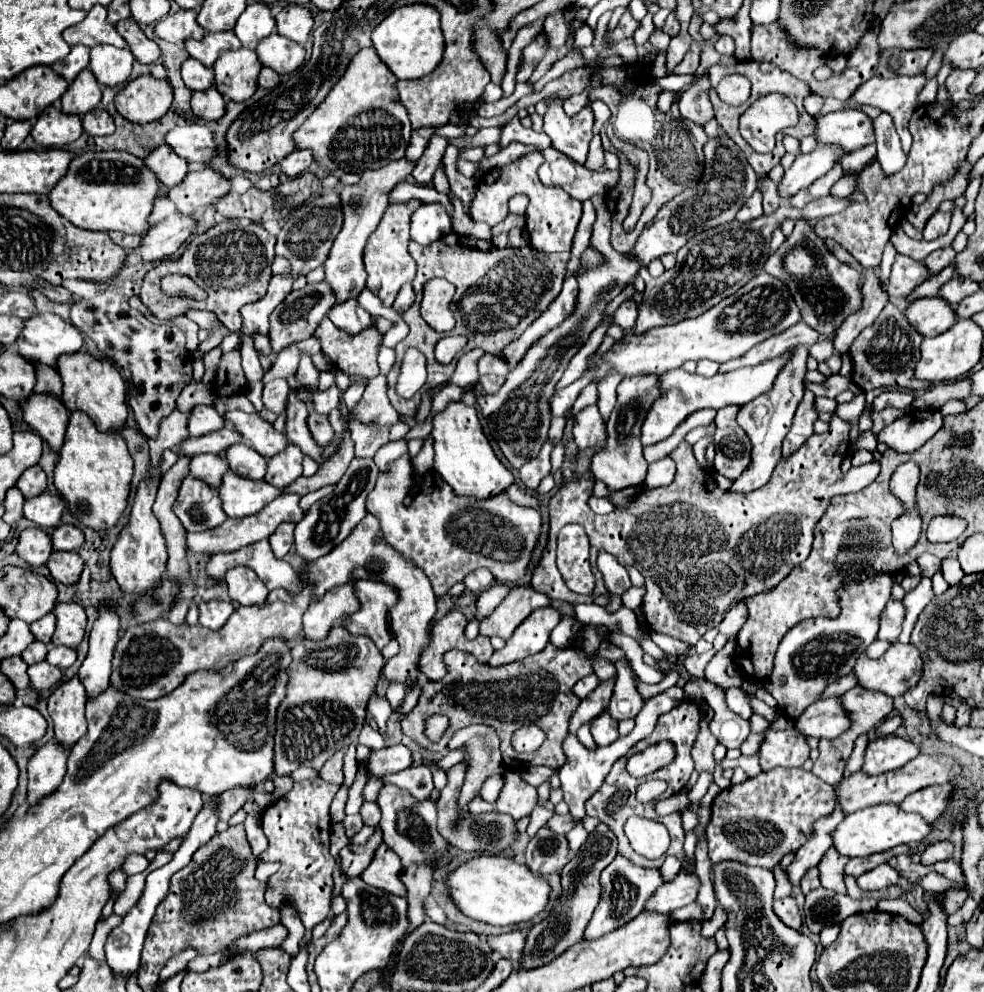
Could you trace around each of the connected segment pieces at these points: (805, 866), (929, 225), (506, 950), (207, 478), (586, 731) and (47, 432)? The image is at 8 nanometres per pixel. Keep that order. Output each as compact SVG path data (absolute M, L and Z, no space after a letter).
M836 806L836 810L828 816L828 818L822 818L814 824L814 836L802 846L802 850L796 852L794 860L790 866L784 868L786 876L788 876L788 882L792 886L800 886L804 874L818 866L818 862L822 860L822 856L826 854L826 850L832 846L832 838L830 838L830 832L834 832L834 828L838 826L838 822L844 818L842 814L842 808Z
M934 212L924 226L924 240L934 240L934 238L946 234L948 226L950 226L950 214Z
M514 930L502 936L488 936L488 944L500 952L504 958L518 962L522 958L522 950L526 946L526 934L522 930Z
M198 454L190 458L190 476L200 478L212 488L218 488L222 482L222 476L228 472L226 458L218 454Z
M590 723L584 724L582 728L576 732L576 736L586 748L593 750L597 747L590 733Z
M34 392L30 398L26 398L26 408L22 404L22 418L50 444L52 450L60 450L68 420L68 410L64 408L62 400L46 392Z

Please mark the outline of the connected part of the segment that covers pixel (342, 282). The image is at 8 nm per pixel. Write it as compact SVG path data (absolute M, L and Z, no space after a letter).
M400 158L398 162L390 162L390 164L386 164L378 170L366 170L358 184L344 186L340 190L342 208L344 208L344 226L334 240L334 246L330 250L328 260L324 262L324 270L326 270L324 280L326 280L328 286L334 288L336 304L346 302L350 298L358 298L360 292L366 288L366 272L364 272L364 262L362 262L362 250L368 242L368 236L376 230L376 226L378 226L386 206L388 206L390 190L398 182L406 180L412 170L414 170L414 162L410 162L408 158Z

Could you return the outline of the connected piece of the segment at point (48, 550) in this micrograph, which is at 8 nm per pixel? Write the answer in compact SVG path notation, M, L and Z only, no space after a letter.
M26 528L20 532L20 540L18 540L18 546L16 546L16 552L20 554L20 558L36 568L36 566L42 566L48 562L50 554L52 554L52 542L50 542L50 536L40 530L40 528Z

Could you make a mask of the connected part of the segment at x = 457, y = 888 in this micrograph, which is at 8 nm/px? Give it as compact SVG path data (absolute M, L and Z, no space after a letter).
M496 854L474 856L458 868L450 870L446 874L446 888L448 896L464 916L494 926L510 926L532 920L544 910L550 894L550 886L542 876L532 874L524 864L512 858Z

